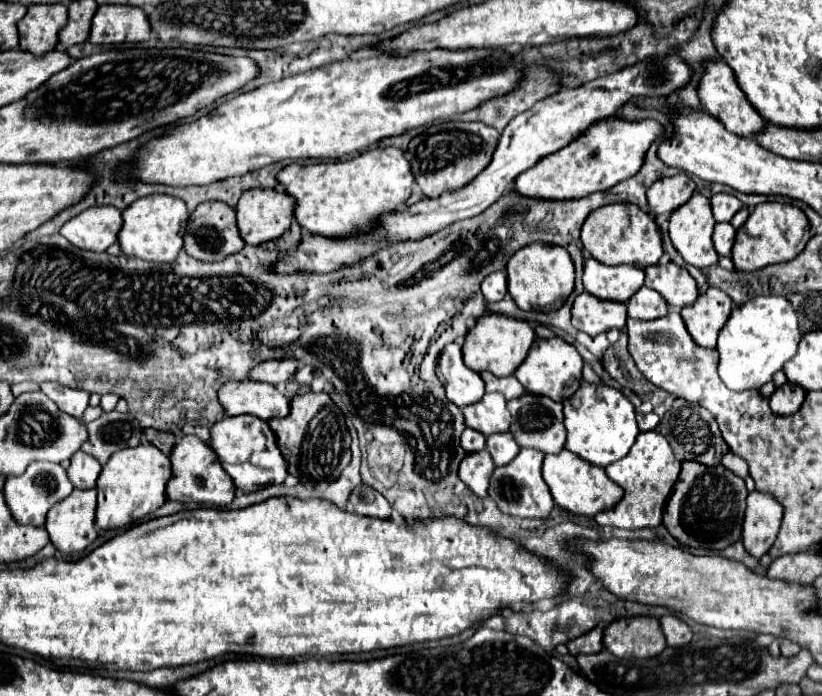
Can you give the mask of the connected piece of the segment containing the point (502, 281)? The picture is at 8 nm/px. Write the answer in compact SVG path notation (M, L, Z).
M495 271L491 275L487 275L481 283L481 291L485 295L487 303L493 301L501 301L507 295L507 279L505 279L505 271Z

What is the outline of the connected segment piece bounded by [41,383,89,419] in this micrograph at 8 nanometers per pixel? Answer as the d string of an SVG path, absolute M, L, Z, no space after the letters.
M41 383L41 391L57 403L57 407L71 415L71 417L81 417L83 411L87 409L87 403L89 403L89 393L87 391L79 391L79 389L69 389L69 387L63 387L59 383Z

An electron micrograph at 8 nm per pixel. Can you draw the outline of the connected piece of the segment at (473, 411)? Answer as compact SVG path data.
M485 393L479 403L467 405L463 413L465 425L483 433L485 437L491 433L509 431L511 413L505 407L505 397L499 393Z

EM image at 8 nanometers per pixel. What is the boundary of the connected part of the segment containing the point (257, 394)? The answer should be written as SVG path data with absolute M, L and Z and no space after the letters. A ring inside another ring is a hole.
M227 381L219 389L219 403L229 417L251 413L261 419L287 417L289 399L269 383L259 381Z

